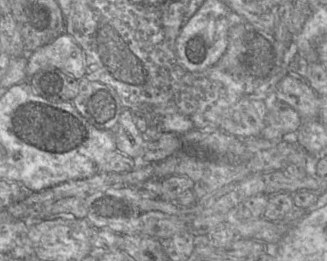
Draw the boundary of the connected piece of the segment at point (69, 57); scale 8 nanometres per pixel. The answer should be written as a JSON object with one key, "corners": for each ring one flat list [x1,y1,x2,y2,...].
{"corners":[[66,33,27,53,26,58,28,78,45,67,58,68,78,80,86,75,84,53,73,37]]}

